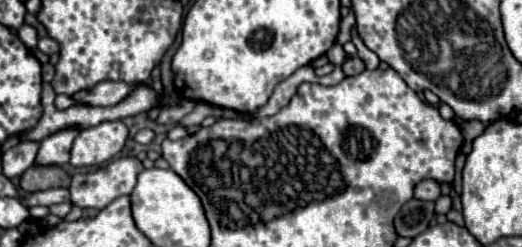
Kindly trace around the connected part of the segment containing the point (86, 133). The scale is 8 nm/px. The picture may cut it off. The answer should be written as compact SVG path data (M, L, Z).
M106 120L98 126L80 130L72 146L74 166L100 166L114 158L128 140L128 128L120 120Z

